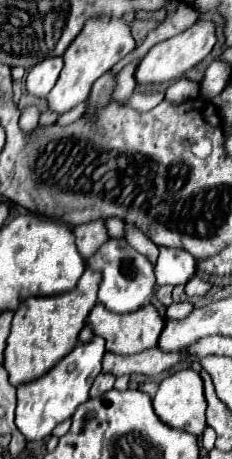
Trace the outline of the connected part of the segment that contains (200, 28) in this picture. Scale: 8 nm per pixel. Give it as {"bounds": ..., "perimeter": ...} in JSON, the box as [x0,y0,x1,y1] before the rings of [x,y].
{"bounds":[136,20,216,84],"perimeter":[[[198,20],[194,26],[190,26],[182,34],[150,48],[150,52],[144,56],[144,60],[140,60],[140,66],[136,70],[136,82],[138,84],[162,84],[162,82],[176,80],[186,70],[190,70],[198,62],[202,62],[214,48],[214,44],[216,44],[216,24],[210,20]]]}

